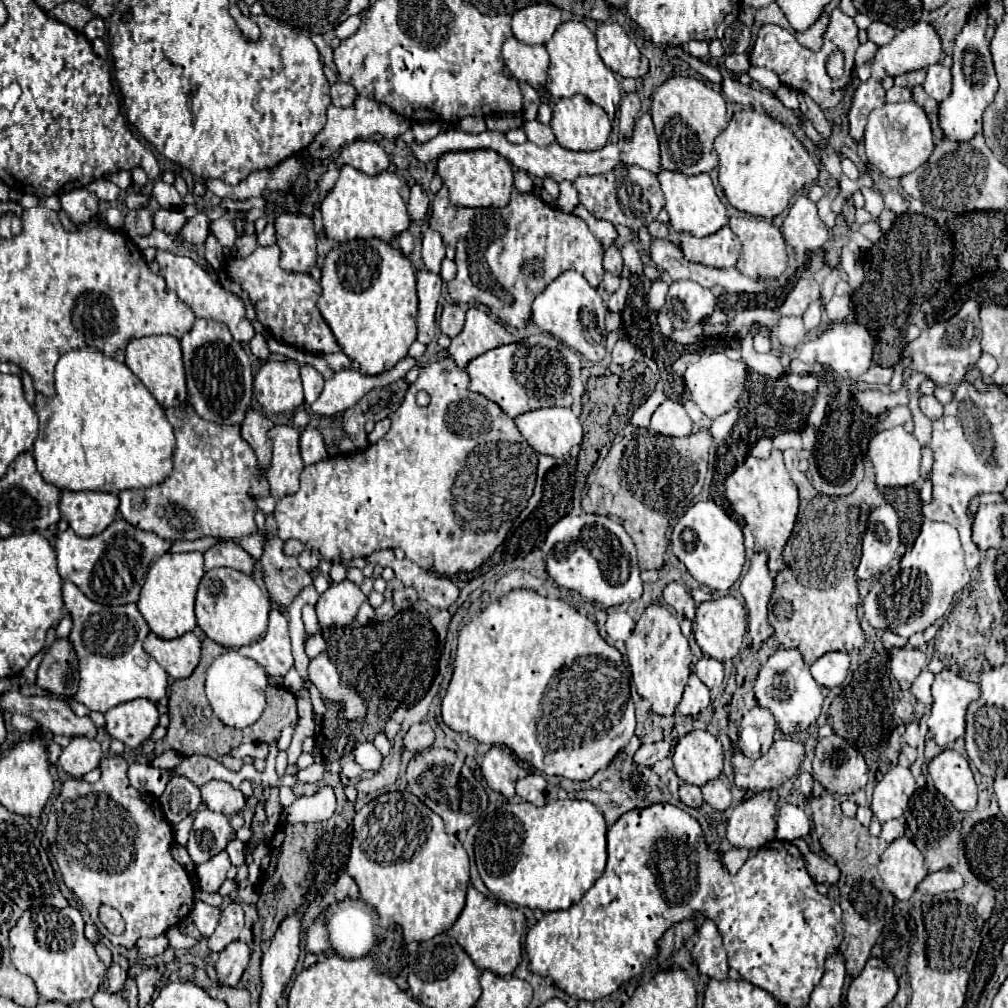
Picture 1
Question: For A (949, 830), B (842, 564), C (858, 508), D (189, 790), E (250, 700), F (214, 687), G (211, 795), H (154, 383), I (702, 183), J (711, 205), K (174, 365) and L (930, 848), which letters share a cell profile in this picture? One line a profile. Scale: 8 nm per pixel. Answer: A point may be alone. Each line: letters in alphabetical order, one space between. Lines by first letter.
A L
B C
D
E F
G
H K
I J

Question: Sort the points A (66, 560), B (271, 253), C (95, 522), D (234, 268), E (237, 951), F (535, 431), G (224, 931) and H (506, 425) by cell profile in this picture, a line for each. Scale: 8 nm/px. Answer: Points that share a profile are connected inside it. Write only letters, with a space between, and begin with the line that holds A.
A
B D
C
E
F
G
H

